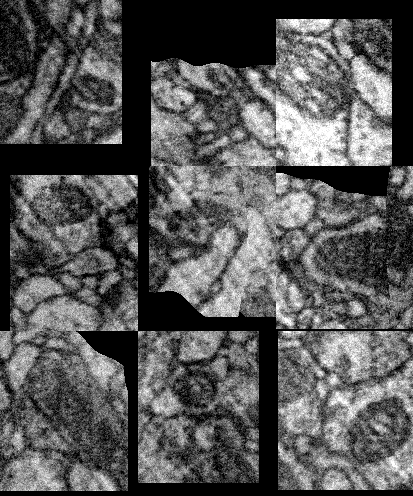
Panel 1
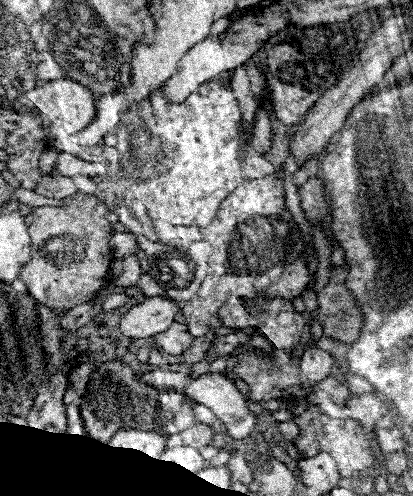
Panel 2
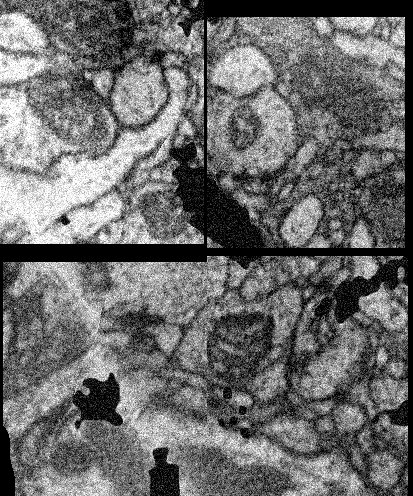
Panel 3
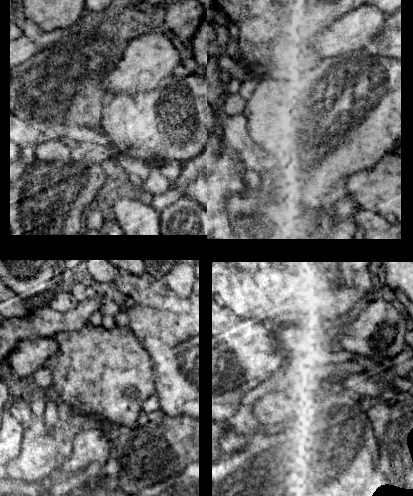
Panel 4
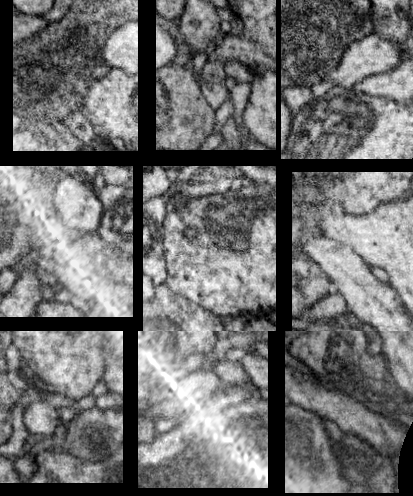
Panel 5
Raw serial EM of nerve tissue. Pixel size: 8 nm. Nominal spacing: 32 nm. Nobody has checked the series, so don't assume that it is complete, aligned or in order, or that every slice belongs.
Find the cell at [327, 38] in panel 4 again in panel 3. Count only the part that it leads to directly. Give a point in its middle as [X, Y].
[12, 30]

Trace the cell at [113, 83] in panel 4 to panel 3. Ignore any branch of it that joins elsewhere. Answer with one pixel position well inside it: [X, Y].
[241, 72]

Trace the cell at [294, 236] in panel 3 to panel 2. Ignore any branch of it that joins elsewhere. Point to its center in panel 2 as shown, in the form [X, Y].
[155, 314]

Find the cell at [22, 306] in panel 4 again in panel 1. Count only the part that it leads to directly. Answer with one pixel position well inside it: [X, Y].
[293, 242]

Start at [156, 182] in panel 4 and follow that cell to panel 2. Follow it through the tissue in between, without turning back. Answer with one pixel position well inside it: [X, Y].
[130, 278]

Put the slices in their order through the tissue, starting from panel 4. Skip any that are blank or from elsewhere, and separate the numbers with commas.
4, 1, 5, 2, 3

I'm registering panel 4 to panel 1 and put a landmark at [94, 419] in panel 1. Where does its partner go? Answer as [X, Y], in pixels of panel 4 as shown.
[75, 57]

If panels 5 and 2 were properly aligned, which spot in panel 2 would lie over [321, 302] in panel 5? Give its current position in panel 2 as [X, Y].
[236, 88]

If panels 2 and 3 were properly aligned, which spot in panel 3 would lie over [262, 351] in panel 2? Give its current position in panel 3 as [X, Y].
[322, 332]

